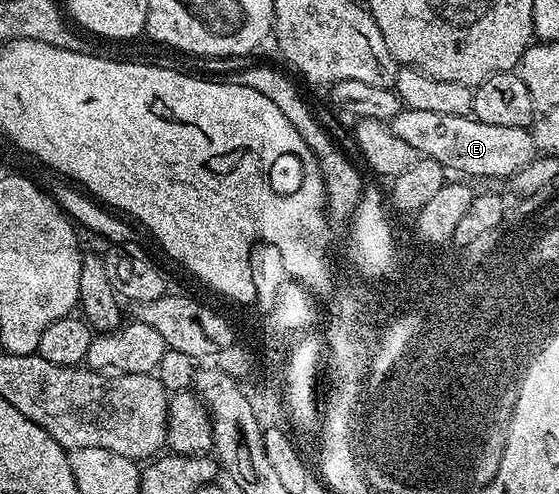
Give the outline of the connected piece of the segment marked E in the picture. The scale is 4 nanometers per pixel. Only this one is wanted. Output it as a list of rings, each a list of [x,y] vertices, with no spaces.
[[[407,107],[389,120],[389,127],[396,137],[418,151],[419,156],[435,159],[443,168],[459,171],[459,176],[475,175],[478,179],[509,180],[524,165],[536,157],[534,136],[525,127],[488,125],[470,115],[452,113],[427,113],[425,109]]]

